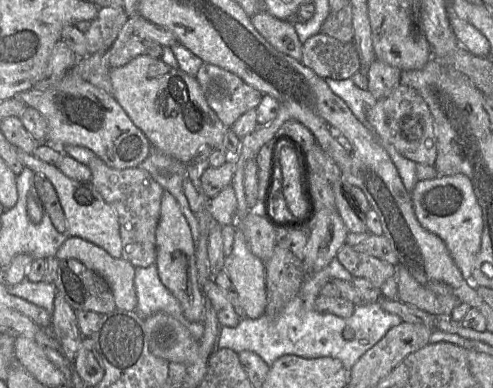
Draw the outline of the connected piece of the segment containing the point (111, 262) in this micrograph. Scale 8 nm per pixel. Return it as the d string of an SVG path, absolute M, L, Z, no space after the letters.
M69 237L55 257L62 261L76 259L98 273L109 285L116 308L136 311L137 294L134 284L136 268L123 258L113 258L96 244L78 237Z

